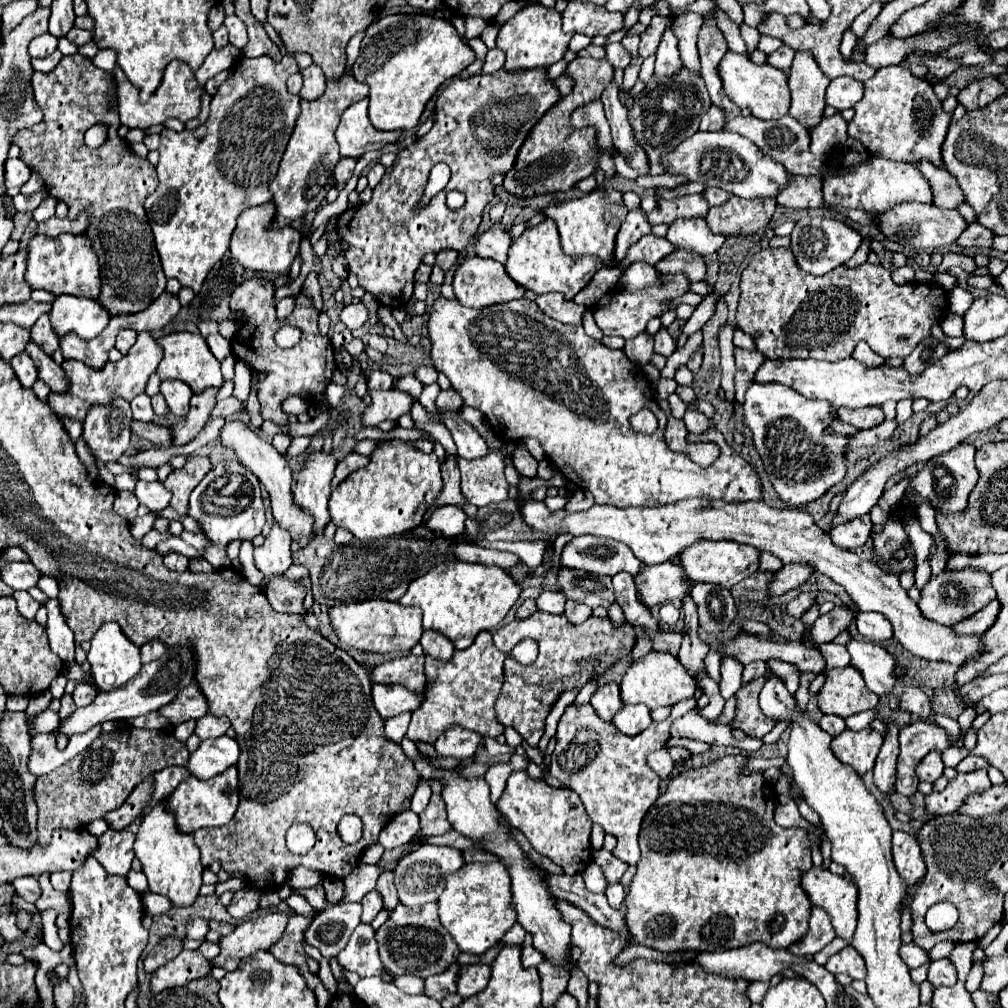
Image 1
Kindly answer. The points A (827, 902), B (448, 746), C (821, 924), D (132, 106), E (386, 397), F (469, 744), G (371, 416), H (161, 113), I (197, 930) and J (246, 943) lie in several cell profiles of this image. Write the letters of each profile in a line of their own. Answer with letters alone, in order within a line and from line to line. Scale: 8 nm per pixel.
A
B F
C
D H
E G
I
J

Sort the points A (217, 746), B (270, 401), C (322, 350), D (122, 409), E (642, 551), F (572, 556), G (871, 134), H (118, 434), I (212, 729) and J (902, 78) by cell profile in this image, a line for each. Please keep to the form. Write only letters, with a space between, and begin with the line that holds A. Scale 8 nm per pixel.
A
B C
D H
E
F
G J
I

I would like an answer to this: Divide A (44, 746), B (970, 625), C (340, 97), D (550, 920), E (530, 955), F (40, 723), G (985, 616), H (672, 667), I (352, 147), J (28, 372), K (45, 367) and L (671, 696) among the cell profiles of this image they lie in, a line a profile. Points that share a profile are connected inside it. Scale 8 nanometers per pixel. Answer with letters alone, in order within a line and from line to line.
A
B G
C
D
E
F
H L
I
J
K

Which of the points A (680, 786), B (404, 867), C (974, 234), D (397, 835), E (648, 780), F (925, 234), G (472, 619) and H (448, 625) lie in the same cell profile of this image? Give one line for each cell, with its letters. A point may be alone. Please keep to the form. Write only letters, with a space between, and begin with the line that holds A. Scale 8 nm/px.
A
B
C
D
E
F
G H

